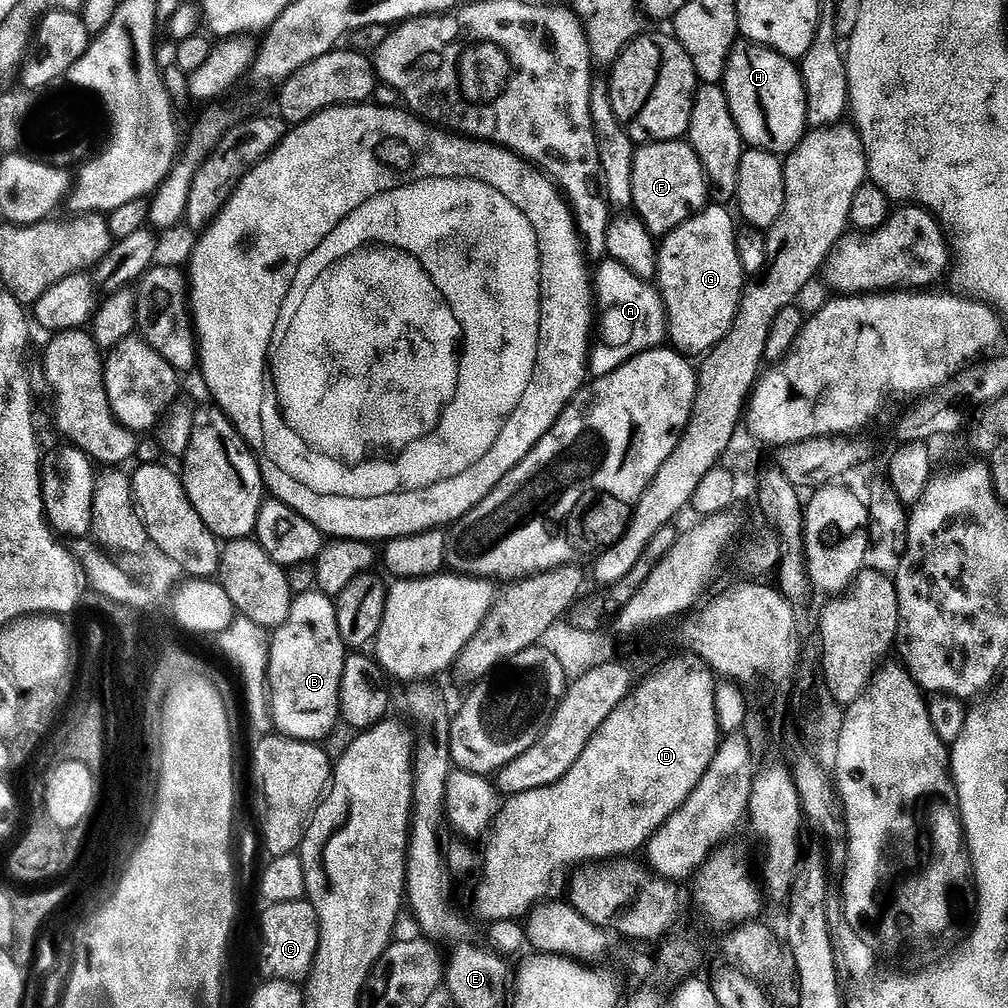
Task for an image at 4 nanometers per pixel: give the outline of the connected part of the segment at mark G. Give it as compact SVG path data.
M720 202L709 203L689 220L679 224L658 244L658 287L668 311L668 335L671 343L681 353L697 356L696 358L711 352L714 346L718 346L718 342L722 342L722 338L726 338L730 326L734 326L734 318L740 309L740 300L744 297L746 287L746 277L736 245L738 224L737 221L732 221L731 214L723 207L727 208Z

